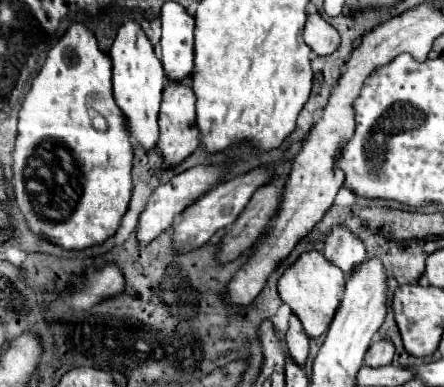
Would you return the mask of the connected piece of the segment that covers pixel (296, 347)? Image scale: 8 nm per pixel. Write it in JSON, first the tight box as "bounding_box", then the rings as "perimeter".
{"bounding_box":[286,313,308,367],"perimeter":[[[292,313],[290,315],[290,329],[286,333],[286,345],[288,345],[288,355],[290,359],[304,367],[306,359],[308,359],[308,337],[300,325],[300,319]]]}

